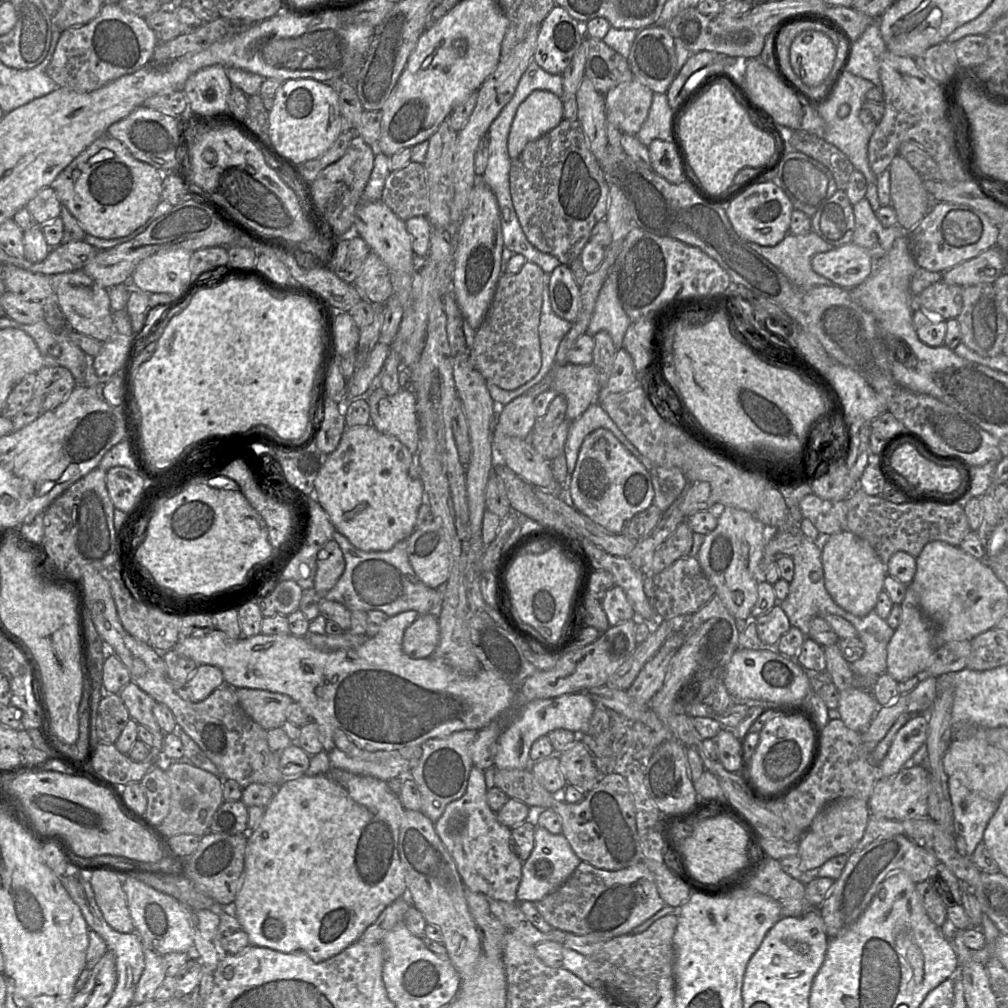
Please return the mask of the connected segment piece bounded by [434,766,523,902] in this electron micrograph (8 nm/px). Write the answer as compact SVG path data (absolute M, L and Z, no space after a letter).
M473 766L464 794L451 801L439 819L435 830L455 861L464 886L474 892L506 902L517 901L517 888L521 881L523 862L509 845L511 829L497 819L487 802L484 770Z

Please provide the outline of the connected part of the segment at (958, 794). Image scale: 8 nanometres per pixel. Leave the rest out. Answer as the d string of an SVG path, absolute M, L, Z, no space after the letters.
M951 777L948 779L948 790L953 808L953 833L965 839L966 856L970 857L982 842L998 802L981 797Z

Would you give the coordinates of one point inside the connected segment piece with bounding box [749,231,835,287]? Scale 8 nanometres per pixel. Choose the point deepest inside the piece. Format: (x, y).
(792, 256)

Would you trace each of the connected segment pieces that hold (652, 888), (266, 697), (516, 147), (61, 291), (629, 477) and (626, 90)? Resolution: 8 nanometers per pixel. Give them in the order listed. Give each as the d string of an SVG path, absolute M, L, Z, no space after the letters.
M581 861L559 889L536 902L538 911L554 929L600 938L629 934L664 906L654 876L642 861L618 871L599 869Z
M235 689L239 704L245 713L265 730L281 728L286 722L286 710L294 702L289 696L260 689Z
M545 90L533 91L518 107L507 140L511 160L526 145L554 128L564 119L563 98Z
M82 270L65 272L51 277L53 278L54 294L71 329L101 343L105 342L112 332L112 310L108 289L98 285Z
M598 428L584 439L568 485L568 500L579 512L608 532L620 534L635 514L652 504L653 497L649 472L612 432Z
M635 77L616 86L605 95L607 121L623 134L636 136L648 117L653 95Z

